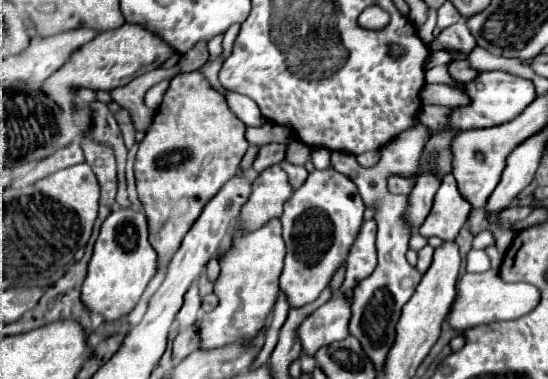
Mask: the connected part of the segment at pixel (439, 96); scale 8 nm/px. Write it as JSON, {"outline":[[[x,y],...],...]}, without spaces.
{"outline":[[[424,85],[420,93],[422,105],[448,105],[448,107],[464,107],[470,103],[470,97],[454,87],[454,85]]]}

